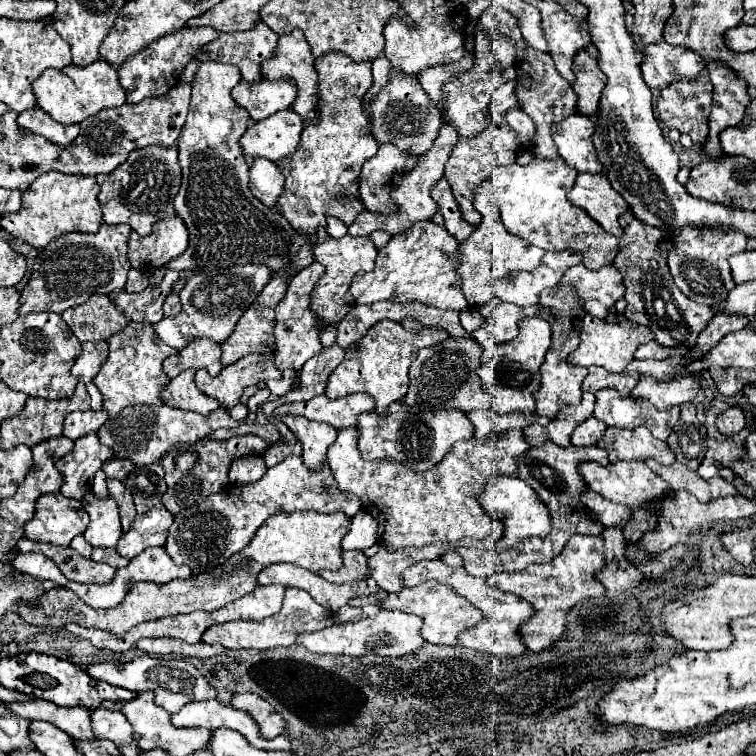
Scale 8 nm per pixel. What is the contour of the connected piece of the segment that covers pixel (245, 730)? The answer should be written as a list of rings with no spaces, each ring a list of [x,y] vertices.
[[[216,699],[188,703],[180,711],[172,713],[170,721],[174,727],[206,727],[206,729],[226,727],[242,733],[248,739],[248,743],[256,749],[290,751],[290,741],[284,739],[284,735],[278,735],[276,739],[262,739],[256,721],[250,715],[230,705],[222,705]]]

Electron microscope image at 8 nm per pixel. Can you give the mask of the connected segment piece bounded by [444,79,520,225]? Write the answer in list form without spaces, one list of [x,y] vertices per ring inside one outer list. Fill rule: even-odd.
[[[516,79],[504,83],[504,85],[500,85],[500,89],[496,89],[496,93],[492,95],[492,101],[488,105],[488,111],[490,111],[488,127],[482,133],[478,133],[476,137],[472,137],[472,139],[460,139],[458,145],[450,153],[450,159],[444,165],[444,179],[452,187],[452,193],[454,193],[456,201],[458,201],[458,205],[460,205],[462,217],[472,225],[480,223],[480,213],[472,207],[476,185],[480,185],[482,179],[490,177],[496,167],[514,163],[516,157],[518,157],[518,151],[520,151],[516,131],[512,131],[512,127],[508,127],[508,123],[506,123],[506,113],[512,107],[520,107],[514,89],[516,89]]]

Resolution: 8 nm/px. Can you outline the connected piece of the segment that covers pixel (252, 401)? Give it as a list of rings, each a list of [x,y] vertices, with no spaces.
[[[260,389],[256,395],[252,395],[250,399],[248,399],[248,407],[250,407],[250,413],[246,415],[246,419],[244,421],[254,421],[256,419],[256,409],[268,399],[268,395],[270,395],[270,391],[268,389]]]

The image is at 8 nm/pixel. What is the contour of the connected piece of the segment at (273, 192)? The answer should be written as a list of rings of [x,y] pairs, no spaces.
[[[254,159],[250,165],[250,191],[266,207],[276,207],[280,193],[284,191],[284,175],[276,163],[268,159]]]

